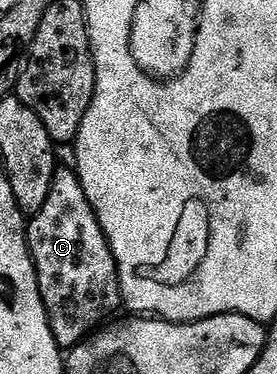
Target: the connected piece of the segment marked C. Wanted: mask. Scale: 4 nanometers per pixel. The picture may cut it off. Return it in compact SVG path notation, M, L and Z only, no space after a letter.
M56 169L49 200L45 200L41 212L30 215L27 246L31 249L47 319L60 348L76 346L104 321L102 318L110 310L120 309L115 257L74 169Z

